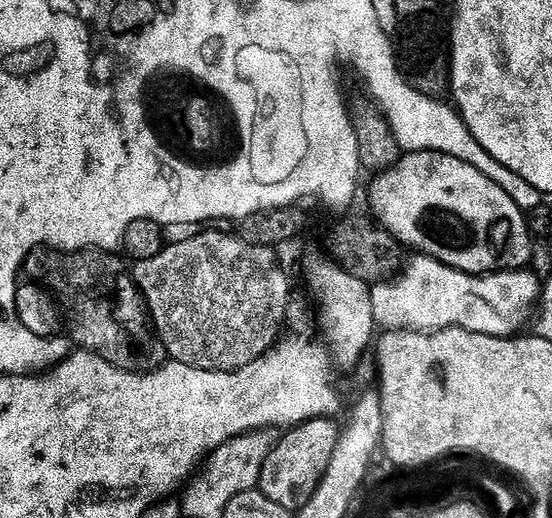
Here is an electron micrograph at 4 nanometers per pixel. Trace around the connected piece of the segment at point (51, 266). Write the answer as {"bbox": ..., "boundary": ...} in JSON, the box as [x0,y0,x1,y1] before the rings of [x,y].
{"bbox":[22,248,166,372],"boundary":[[[36,248],[24,260],[22,272],[29,281],[39,282],[54,297],[62,313],[66,332],[68,328],[67,335],[77,349],[92,352],[123,372],[157,372],[166,363],[164,343],[150,327],[140,290],[133,277],[124,273],[123,263],[125,261],[119,255],[99,250],[59,252],[57,248]]]}

